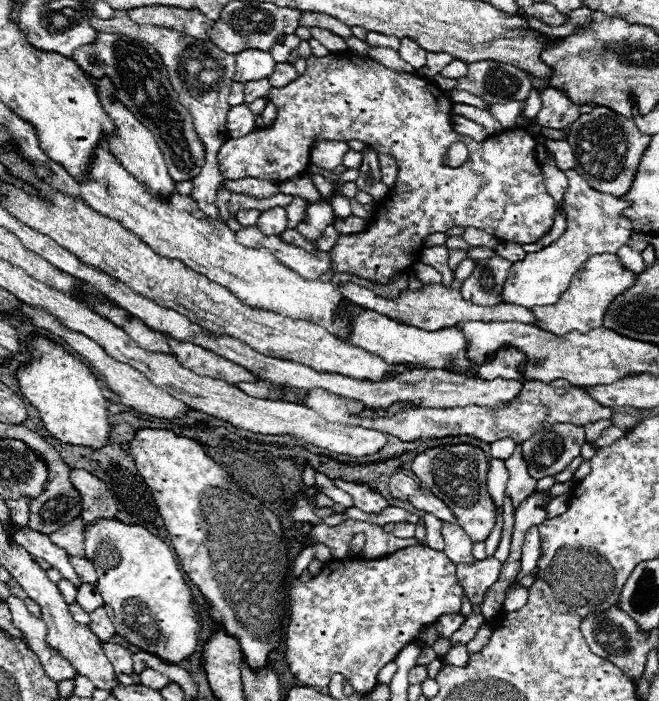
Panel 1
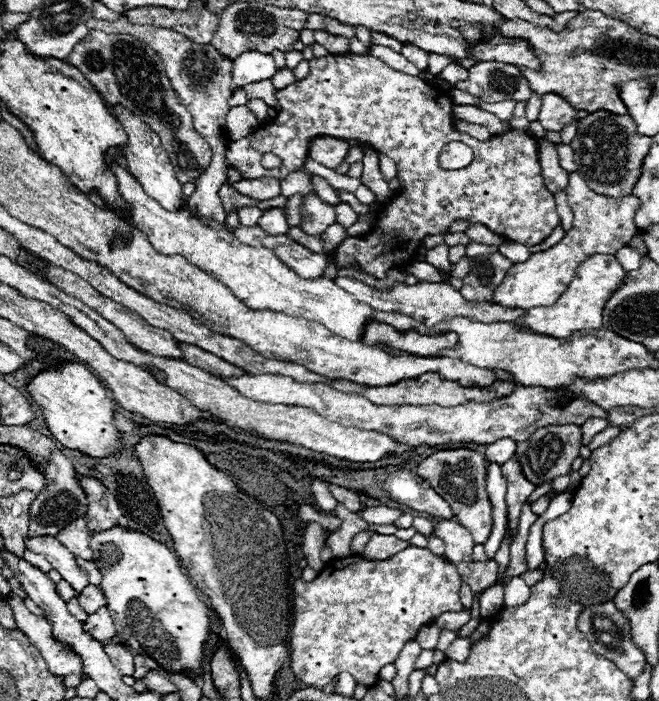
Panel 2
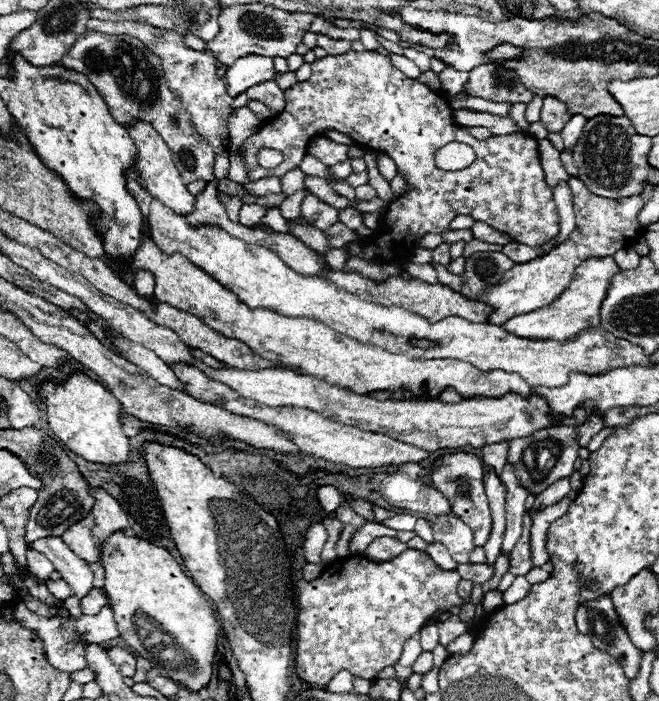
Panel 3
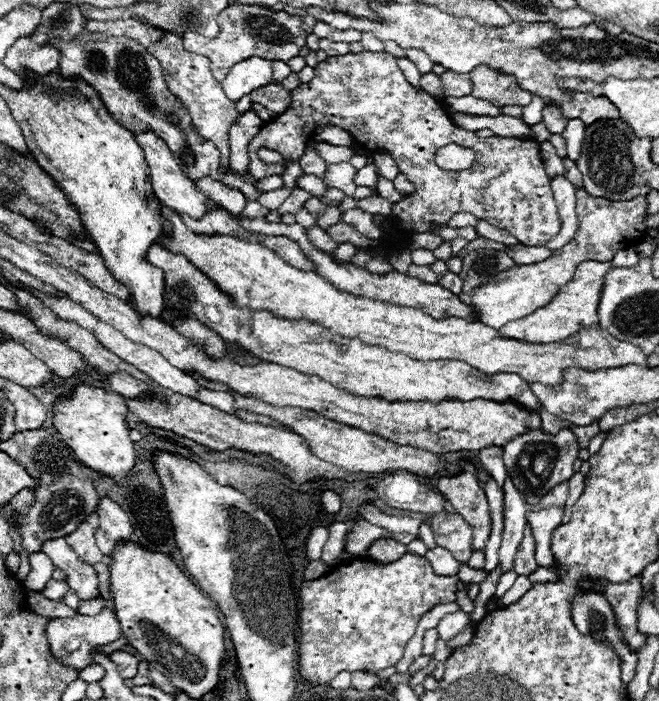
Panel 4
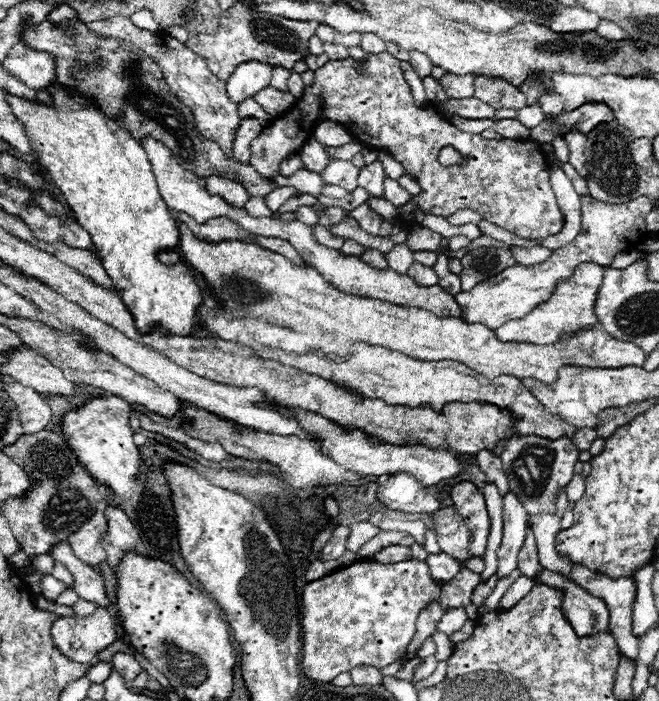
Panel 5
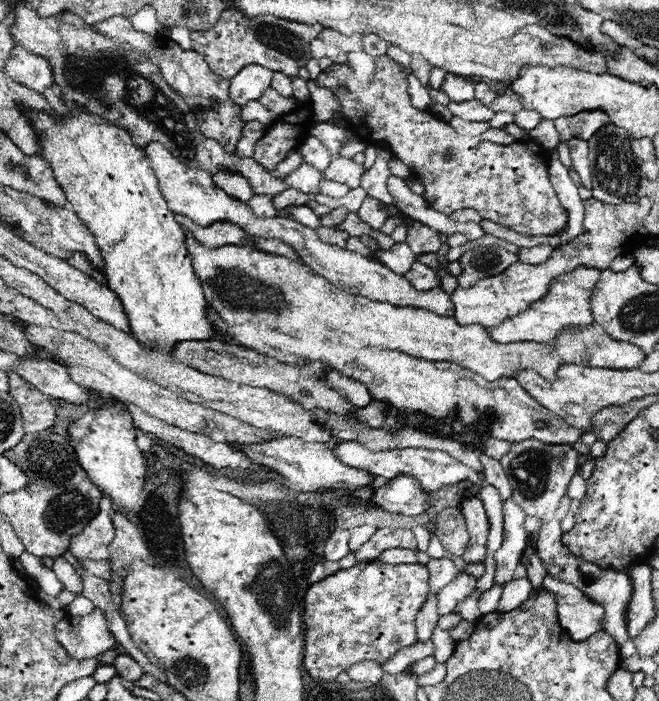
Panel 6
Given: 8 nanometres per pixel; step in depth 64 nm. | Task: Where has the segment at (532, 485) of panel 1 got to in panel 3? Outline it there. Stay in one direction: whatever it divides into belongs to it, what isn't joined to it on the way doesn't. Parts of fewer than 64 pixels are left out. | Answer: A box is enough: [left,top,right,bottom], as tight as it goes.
[500,464,528,554]

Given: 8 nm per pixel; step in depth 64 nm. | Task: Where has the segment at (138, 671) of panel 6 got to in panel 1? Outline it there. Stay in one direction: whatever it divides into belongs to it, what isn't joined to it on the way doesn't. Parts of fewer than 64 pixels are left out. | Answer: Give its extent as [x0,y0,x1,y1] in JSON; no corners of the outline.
[100,642,132,674]

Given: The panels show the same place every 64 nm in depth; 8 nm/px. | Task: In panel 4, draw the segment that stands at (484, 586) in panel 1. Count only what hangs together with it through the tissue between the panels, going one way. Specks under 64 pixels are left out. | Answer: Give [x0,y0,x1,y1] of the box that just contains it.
[458,564,488,584]

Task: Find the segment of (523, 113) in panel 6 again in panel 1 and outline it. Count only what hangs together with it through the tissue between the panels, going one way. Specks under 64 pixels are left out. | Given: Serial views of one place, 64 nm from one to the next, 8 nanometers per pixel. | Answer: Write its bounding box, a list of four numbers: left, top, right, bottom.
[524,88,540,120]

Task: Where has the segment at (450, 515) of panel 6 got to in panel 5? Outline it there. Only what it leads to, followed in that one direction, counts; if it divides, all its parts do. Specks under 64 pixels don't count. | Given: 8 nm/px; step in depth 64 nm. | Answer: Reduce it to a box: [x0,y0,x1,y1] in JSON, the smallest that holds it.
[434,508,470,562]

